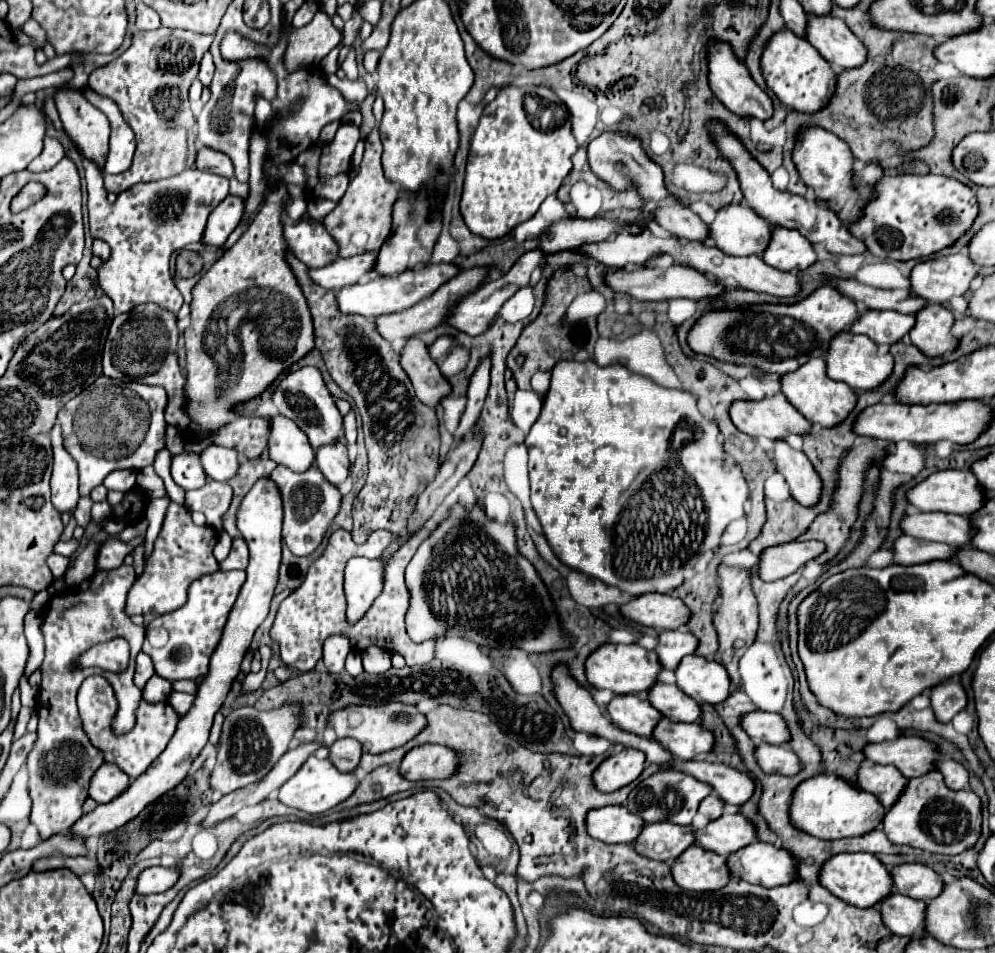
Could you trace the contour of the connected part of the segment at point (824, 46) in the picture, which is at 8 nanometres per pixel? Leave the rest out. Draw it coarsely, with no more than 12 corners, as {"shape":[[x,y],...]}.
{"shape":[[808,13],[806,39],[834,71],[866,47],[838,17]]}

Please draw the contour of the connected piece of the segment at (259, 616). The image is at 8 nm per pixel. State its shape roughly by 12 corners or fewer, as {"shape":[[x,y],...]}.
{"shape":[[270,477],[238,509],[250,549],[210,671],[166,751],[68,835],[106,835],[182,783],[266,619],[282,499]]}

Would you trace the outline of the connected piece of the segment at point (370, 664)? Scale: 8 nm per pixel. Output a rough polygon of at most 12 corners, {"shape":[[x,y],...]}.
{"shape":[[380,647],[362,651],[366,673],[392,669],[390,653]]}

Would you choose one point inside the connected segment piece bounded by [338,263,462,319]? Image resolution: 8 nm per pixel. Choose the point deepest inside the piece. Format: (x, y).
(384, 295)

